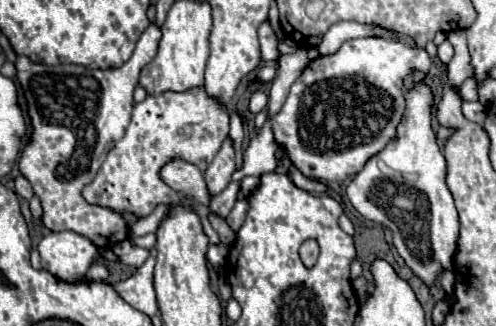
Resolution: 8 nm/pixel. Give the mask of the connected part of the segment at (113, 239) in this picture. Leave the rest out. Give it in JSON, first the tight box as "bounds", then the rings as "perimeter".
{"bounds":[16,23,160,247],"perimeter":[[[152,23],[138,39],[132,57],[122,67],[108,69],[90,69],[84,65],[50,67],[22,55],[16,59],[18,81],[24,89],[34,127],[32,139],[20,155],[20,171],[40,197],[44,207],[42,221],[50,231],[76,231],[96,247],[114,247],[128,239],[124,215],[86,203],[82,189],[96,177],[106,153],[122,139],[134,107],[134,87],[138,85],[142,67],[154,59],[158,41],[160,29]]]}

